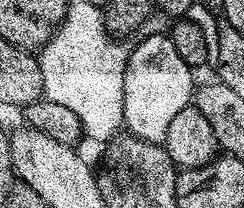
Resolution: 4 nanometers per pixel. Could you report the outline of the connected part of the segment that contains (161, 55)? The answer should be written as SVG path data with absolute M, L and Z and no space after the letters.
M168 33L147 35L139 42L129 51L123 76L123 126L134 138L161 144L173 117L194 101L195 70L183 62Z

